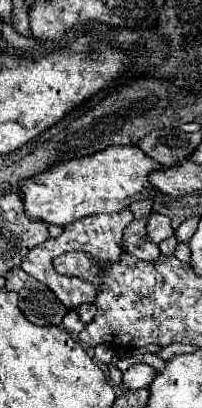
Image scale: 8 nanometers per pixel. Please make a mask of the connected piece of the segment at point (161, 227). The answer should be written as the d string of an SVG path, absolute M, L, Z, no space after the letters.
M153 212L153 214L149 216L149 222L147 222L147 234L149 234L147 238L149 238L151 242L155 242L155 244L171 238L171 236L173 236L173 228L171 228L169 216L163 216L163 214Z

